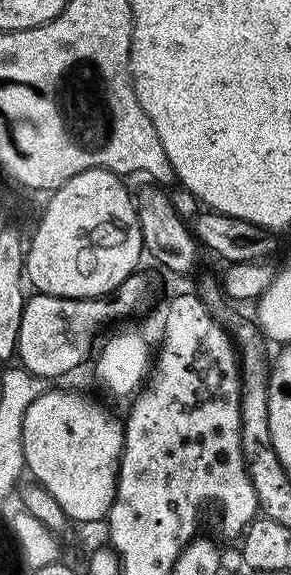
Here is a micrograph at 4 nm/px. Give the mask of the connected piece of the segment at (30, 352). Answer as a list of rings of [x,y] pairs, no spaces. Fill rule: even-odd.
[[[133,274],[103,298],[71,300],[65,296],[51,296],[49,292],[29,295],[24,302],[22,326],[18,330],[16,350],[19,367],[49,382],[55,381],[55,376],[64,376],[74,371],[88,355],[93,355],[92,343],[100,327],[111,320],[124,320],[134,315],[147,292],[147,282],[140,274]]]

